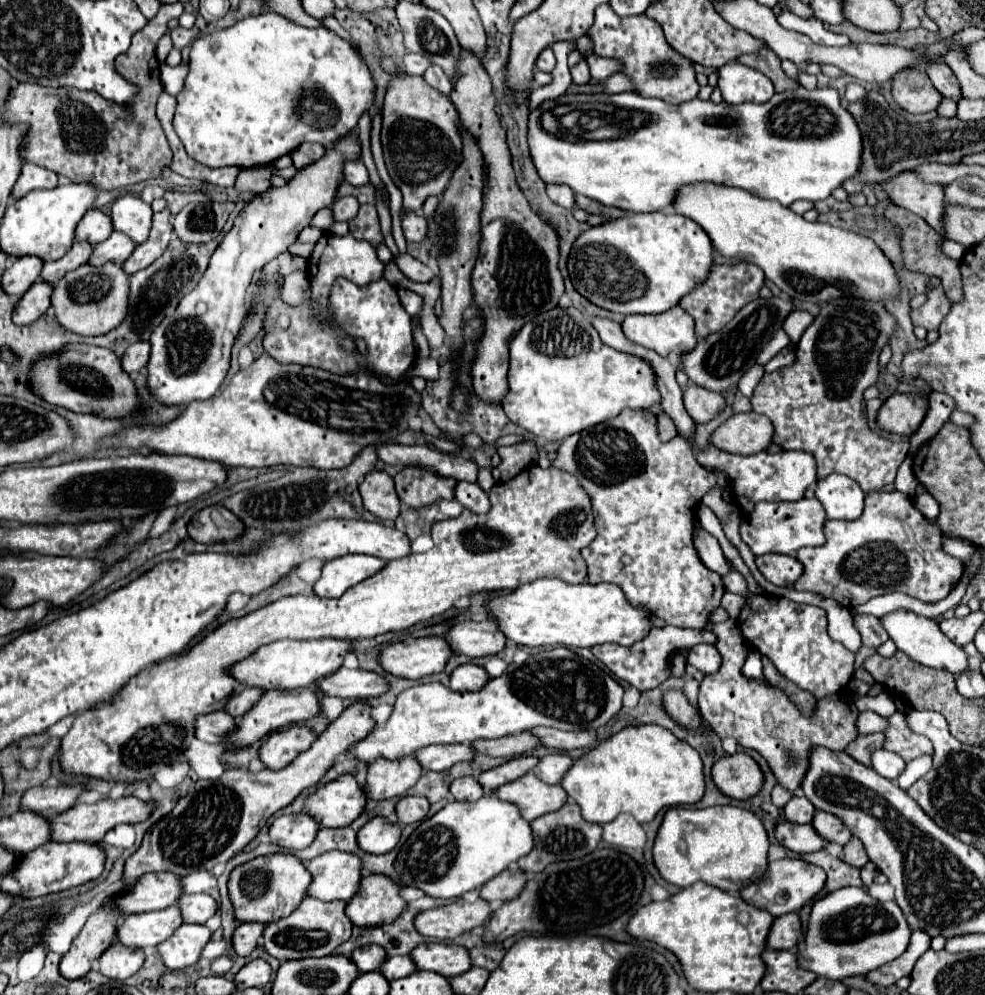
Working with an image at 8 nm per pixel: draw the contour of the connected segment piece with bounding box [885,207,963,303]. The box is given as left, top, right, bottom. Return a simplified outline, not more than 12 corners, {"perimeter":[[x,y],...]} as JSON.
{"perimeter":[[889,207],[903,231],[907,269],[935,275],[953,303],[963,301],[959,261],[915,213]]}

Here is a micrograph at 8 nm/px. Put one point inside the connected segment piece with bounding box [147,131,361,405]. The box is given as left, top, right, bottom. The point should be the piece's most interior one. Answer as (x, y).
(191, 348)

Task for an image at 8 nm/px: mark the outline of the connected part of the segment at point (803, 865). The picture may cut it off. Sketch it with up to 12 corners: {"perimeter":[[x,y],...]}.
{"perimeter":[[803,859],[771,861],[741,897],[781,917],[825,887]]}

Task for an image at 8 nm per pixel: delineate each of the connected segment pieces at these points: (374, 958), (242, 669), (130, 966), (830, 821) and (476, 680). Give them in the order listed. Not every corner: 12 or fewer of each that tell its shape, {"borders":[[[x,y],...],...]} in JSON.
{"borders":[[[365,945],[351,953],[361,971],[377,971],[387,959],[381,945]],[[282,640],[231,667],[249,687],[297,689],[335,673],[353,643]],[[113,943],[99,959],[109,979],[127,979],[141,969],[143,949]],[[817,811],[813,827],[819,835],[839,845],[851,831],[831,813]],[[459,665],[451,673],[453,691],[479,691],[489,673],[479,665]]]}

